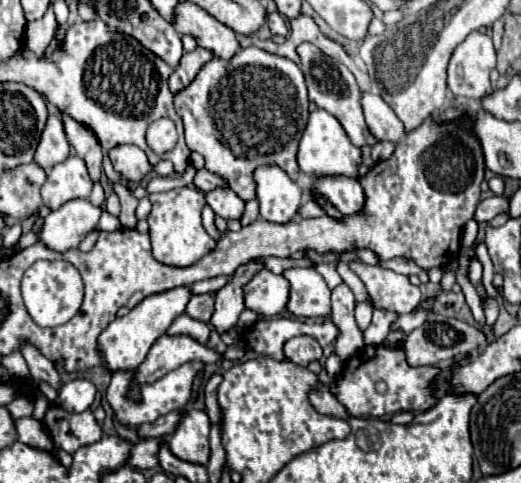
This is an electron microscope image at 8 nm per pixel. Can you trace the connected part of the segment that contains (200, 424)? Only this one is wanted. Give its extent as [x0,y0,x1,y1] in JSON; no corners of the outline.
[168,409,210,465]

